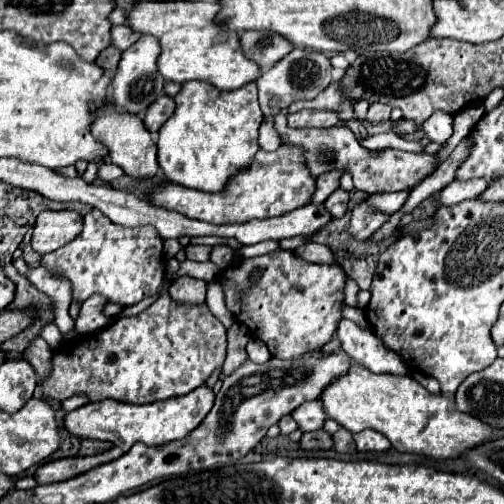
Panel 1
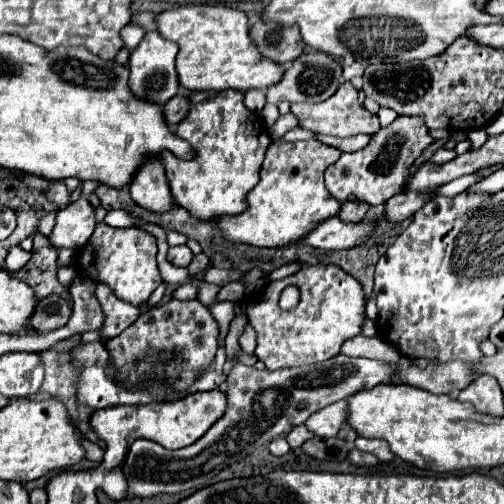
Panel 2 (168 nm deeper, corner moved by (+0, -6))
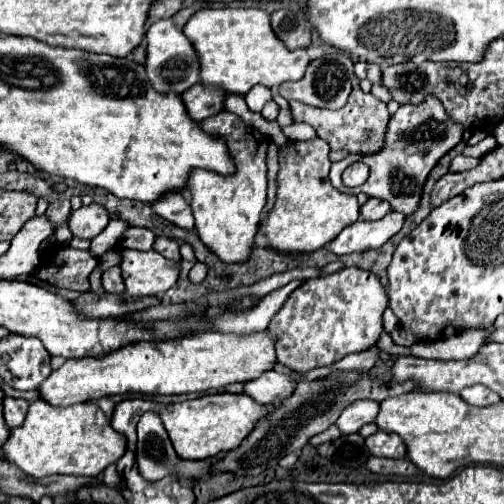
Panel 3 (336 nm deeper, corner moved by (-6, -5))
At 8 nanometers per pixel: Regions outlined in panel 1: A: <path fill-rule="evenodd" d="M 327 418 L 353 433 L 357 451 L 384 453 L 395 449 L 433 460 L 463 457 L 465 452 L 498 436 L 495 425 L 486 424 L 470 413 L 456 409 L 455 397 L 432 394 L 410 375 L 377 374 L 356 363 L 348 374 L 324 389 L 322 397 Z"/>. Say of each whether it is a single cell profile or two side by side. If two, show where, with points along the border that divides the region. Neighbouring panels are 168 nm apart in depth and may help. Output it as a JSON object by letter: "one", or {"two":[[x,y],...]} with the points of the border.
{"A":{"two":[[353,433],[367,428],[374,429],[381,433],[390,442],[392,447]]}}

